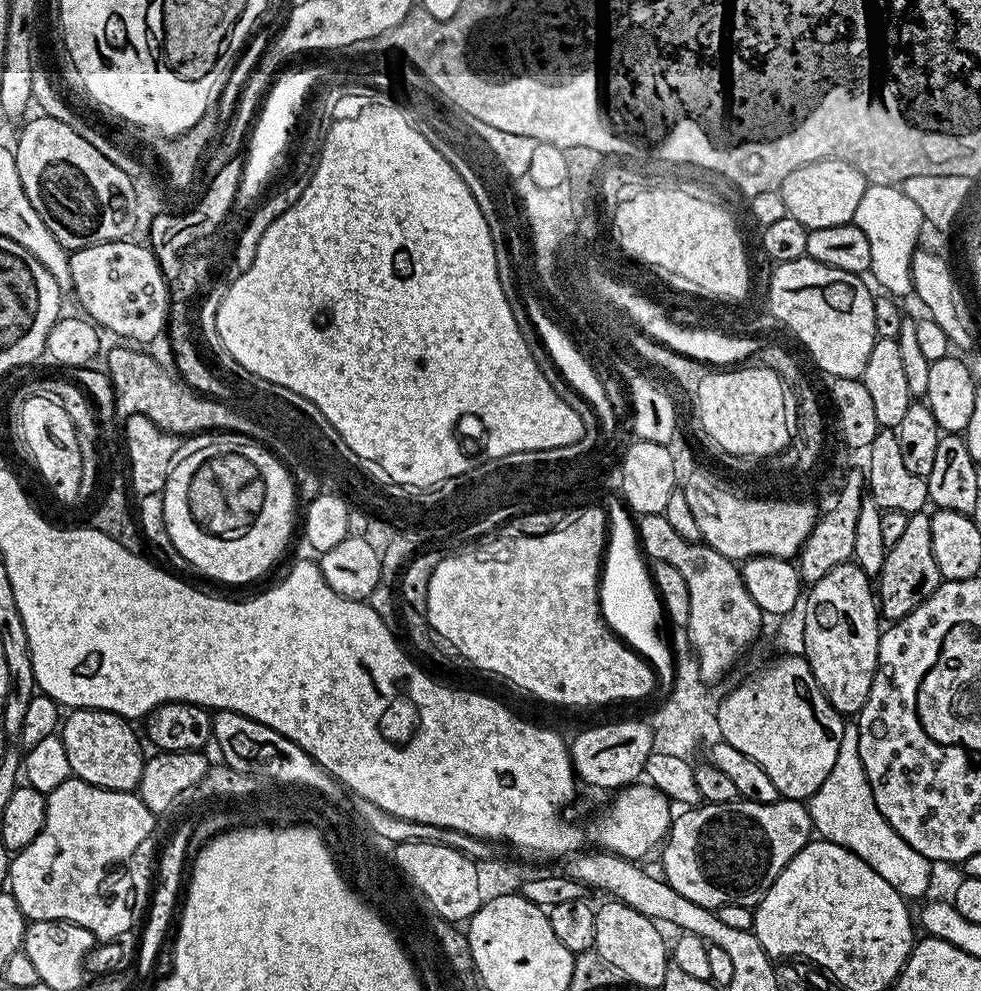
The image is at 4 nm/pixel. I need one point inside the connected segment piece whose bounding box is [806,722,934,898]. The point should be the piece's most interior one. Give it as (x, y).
(843, 811)

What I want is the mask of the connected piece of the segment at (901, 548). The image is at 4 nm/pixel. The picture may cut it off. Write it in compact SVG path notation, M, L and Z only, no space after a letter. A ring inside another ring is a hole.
M927 511L911 513L906 530L898 542L890 545L884 556L882 574L878 577L878 612L885 621L895 622L906 618L942 583L938 562L934 562L932 545L932 518Z

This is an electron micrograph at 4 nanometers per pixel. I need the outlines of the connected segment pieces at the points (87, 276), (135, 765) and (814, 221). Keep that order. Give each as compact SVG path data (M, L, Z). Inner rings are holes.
M115 240L91 244L85 248L75 249L69 255L71 291L76 292L76 300L85 308L87 317L94 321L101 329L106 328L118 336L125 336L125 341L140 342L136 340L161 339L166 328L168 318L168 284L160 269L160 263L151 248L134 245L131 240Z
M78 708L63 717L58 735L66 746L70 772L75 779L84 780L106 790L115 792L136 792L140 787L146 752L140 749L141 737L124 717L98 710Z
M819 160L806 166L798 166L798 170L786 177L786 182L782 182L778 191L782 194L782 202L786 202L789 216L811 230L853 223L854 210L858 210L858 201L868 185L863 174L850 162Z

